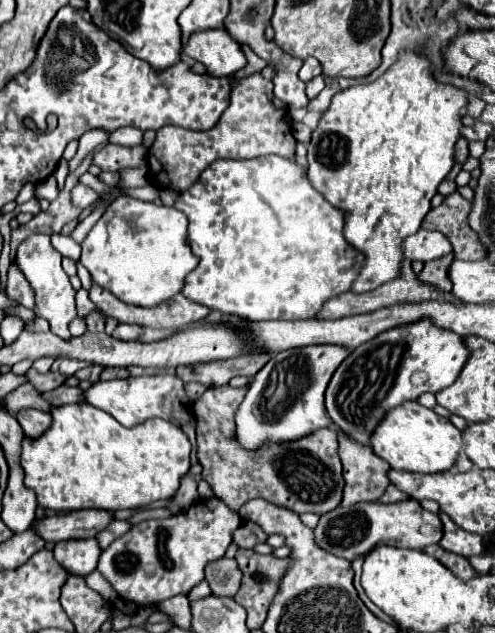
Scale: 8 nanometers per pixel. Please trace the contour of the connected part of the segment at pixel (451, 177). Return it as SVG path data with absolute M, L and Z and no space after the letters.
M456 164L456 166L450 170L450 174L448 174L446 180L442 182L442 186L438 186L438 192L440 192L440 194L452 194L452 190L456 190L456 176L458 176L460 170L462 170L462 164Z

